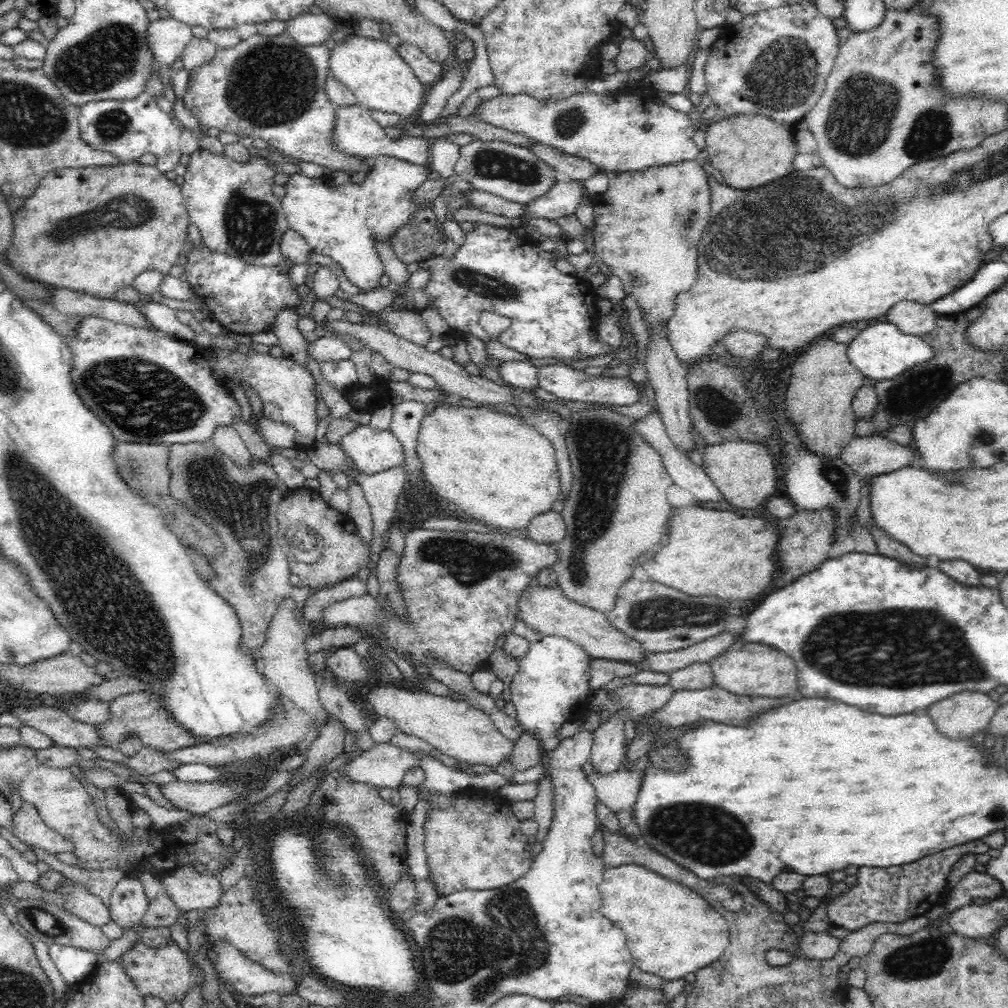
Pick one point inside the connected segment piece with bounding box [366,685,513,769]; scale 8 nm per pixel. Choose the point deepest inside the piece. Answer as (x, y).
(457, 729)

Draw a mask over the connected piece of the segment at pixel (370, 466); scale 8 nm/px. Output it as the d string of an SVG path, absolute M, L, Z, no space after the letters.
M358 423L354 425L354 428L348 434L345 434L338 443L353 466L367 475L398 466L405 458L401 442L390 429L377 431L369 424Z

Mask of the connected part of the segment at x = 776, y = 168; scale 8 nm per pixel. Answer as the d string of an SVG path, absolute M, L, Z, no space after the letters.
M740 115L730 119L714 119L705 124L706 145L711 165L724 177L722 184L748 190L774 182L784 174L794 172L794 158L798 154L795 139L787 126L759 115Z

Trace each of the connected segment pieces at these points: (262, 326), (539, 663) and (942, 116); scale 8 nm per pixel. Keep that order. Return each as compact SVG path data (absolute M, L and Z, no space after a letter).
M198 248L186 264L189 288L194 294L202 296L209 310L224 328L240 334L268 331L266 328L274 322L274 315L284 306L296 306L296 290L290 288L286 280L286 270L290 268L290 259L284 258L276 268L248 266L242 260L230 258L225 254L210 252L207 248Z
M517 620L512 633L528 639L529 649L519 658L519 669L513 676L508 690L515 706L514 717L522 728L544 742L551 752L560 740L554 739L556 728L564 722L578 721L589 708L586 698L590 695L590 655L583 647L567 638L540 635Z
M915 5L908 10L888 10L885 12L882 24L878 28L868 31L852 32L845 42L840 44L839 51L833 66L833 70L828 75L824 92L815 106L806 114L802 126L812 132L812 137L816 140L816 154L821 157L823 166L826 167L833 177L844 187L854 189L857 187L877 187L885 183L892 182L892 178L898 178L909 166L920 161L932 160L944 154L954 153L954 150L972 150L984 141L984 138L1003 132L1006 128L1006 106L1004 104L988 104L988 102L950 102L942 100L936 86L934 86L934 76L930 72L931 48L934 48L938 25L933 16L922 16L917 12L920 6Z

